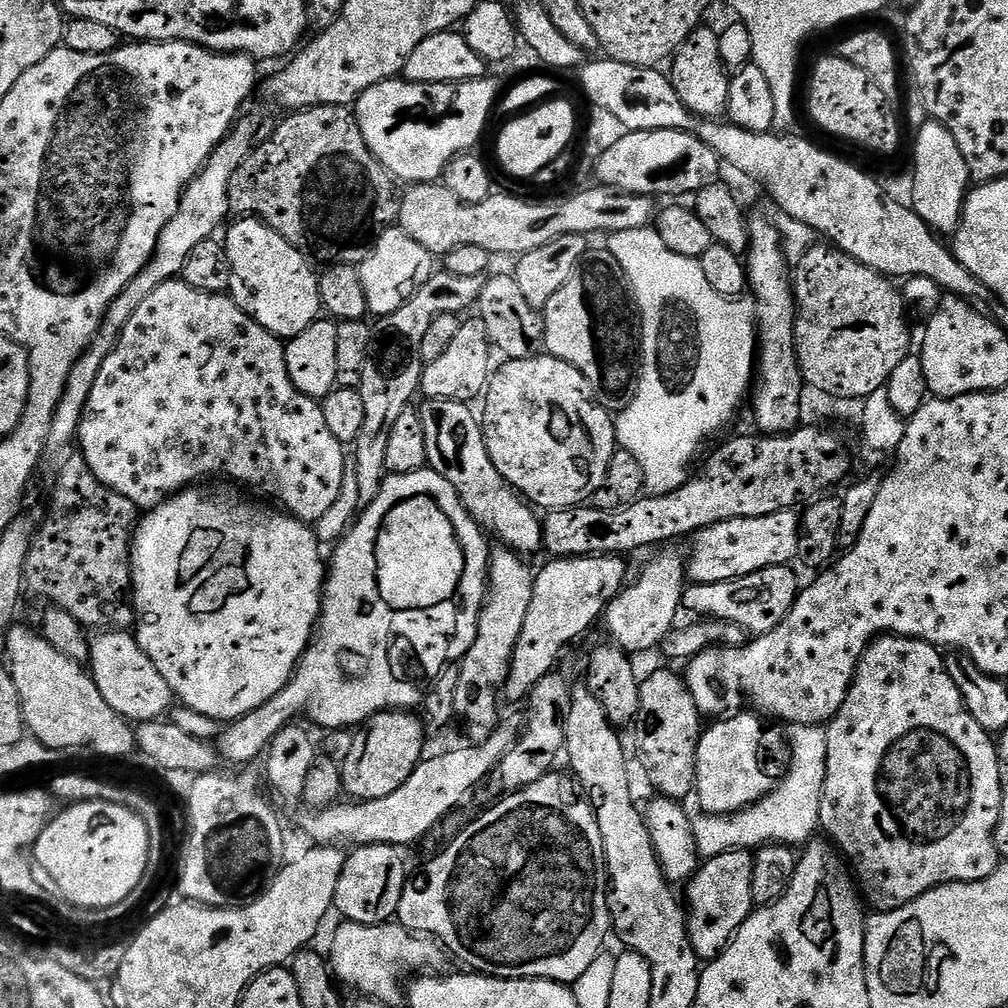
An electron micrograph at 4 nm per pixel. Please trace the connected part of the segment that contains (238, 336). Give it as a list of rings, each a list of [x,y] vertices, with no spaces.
[[[183,279],[167,280],[126,322],[126,326],[120,331],[120,338],[116,341],[116,347],[102,362],[102,370],[98,370],[98,378],[94,378],[94,390],[90,390],[89,400],[85,404],[83,420],[80,423],[78,433],[79,451],[84,461],[90,466],[90,470],[106,487],[112,491],[130,498],[136,504],[137,509],[151,510],[163,504],[170,496],[195,485],[203,476],[229,476],[240,484],[249,484],[268,496],[273,496],[280,505],[298,520],[312,526],[316,521],[338,502],[340,491],[344,485],[346,469],[344,469],[345,445],[340,443],[334,434],[330,434],[330,426],[326,426],[324,409],[312,397],[302,394],[294,386],[294,382],[288,373],[286,366],[285,341],[280,337],[270,334],[252,316],[248,315],[231,295],[203,292],[194,286],[185,284]]]

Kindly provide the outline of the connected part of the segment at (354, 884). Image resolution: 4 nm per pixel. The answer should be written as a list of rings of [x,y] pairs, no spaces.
[[[366,844],[347,853],[342,870],[342,878],[338,878],[335,911],[344,915],[345,921],[354,924],[386,924],[396,916],[398,906],[402,902],[402,890],[406,883],[404,876],[404,860],[400,857],[401,849],[391,844]]]

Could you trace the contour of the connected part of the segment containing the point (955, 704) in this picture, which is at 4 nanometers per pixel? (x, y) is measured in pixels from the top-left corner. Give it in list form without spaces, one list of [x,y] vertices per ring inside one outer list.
[[[891,634],[877,636],[864,651],[864,656],[856,667],[856,676],[852,680],[850,690],[838,714],[828,721],[826,731],[828,757],[826,758],[824,796],[820,800],[819,827],[823,831],[828,831],[827,839],[842,853],[843,859],[847,861],[854,873],[855,883],[862,889],[863,899],[867,903],[869,900],[876,912],[892,912],[943,884],[965,884],[994,874],[994,870],[1002,863],[1002,857],[998,854],[992,837],[996,833],[996,823],[1002,806],[998,748],[990,733],[982,726],[978,726],[978,722],[964,704],[962,694],[954,678],[950,678],[948,668],[944,664],[941,649],[935,644],[926,643],[925,640],[916,640],[913,636]]]

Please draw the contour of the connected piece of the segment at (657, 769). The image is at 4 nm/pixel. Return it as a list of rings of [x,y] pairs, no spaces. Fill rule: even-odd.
[[[660,668],[657,672],[646,675],[640,682],[640,712],[636,715],[636,744],[640,747],[640,756],[644,759],[644,768],[648,771],[648,780],[657,788],[661,797],[683,801],[683,796],[691,797],[696,787],[696,751],[702,731],[702,717],[696,699],[689,692],[681,673]]]

